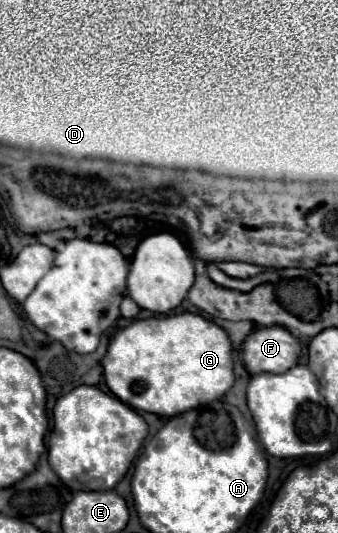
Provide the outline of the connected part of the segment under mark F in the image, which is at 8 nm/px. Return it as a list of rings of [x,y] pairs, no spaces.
[[[257,327],[243,341],[243,361],[251,375],[285,373],[299,357],[299,341],[283,327]]]

